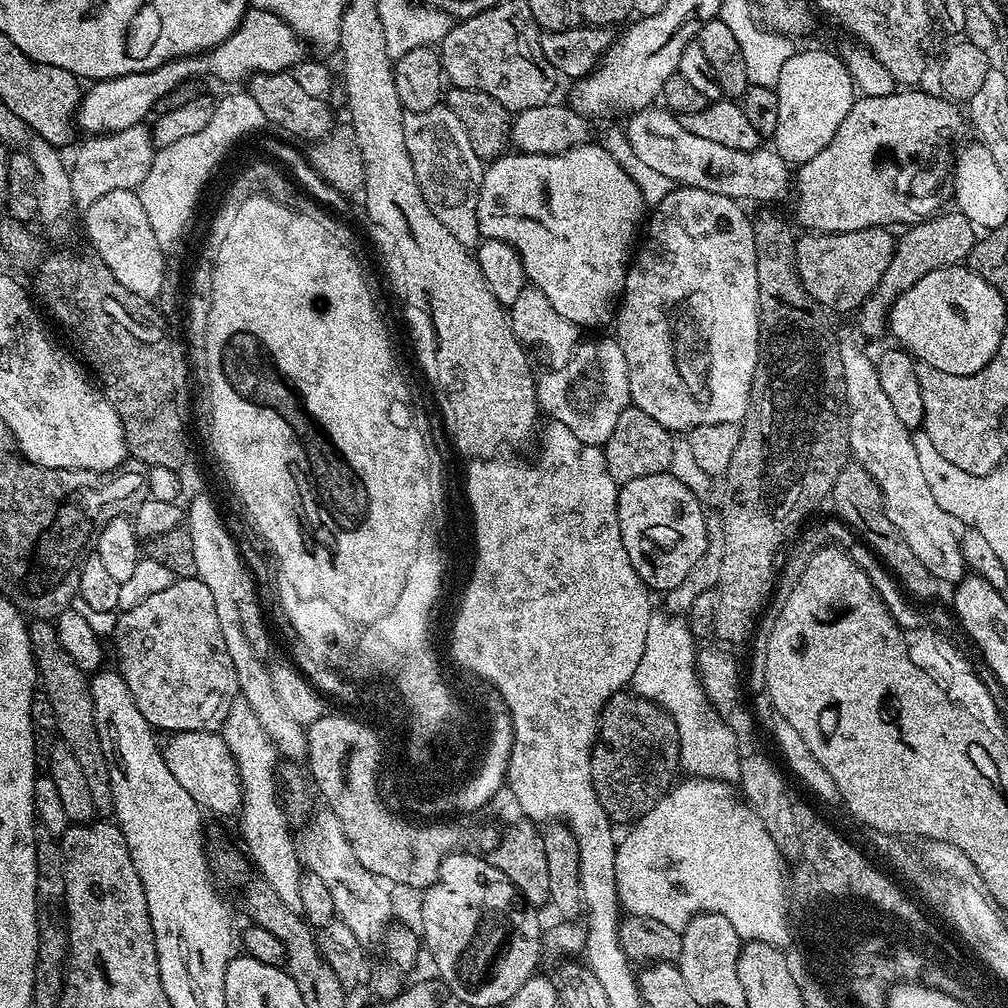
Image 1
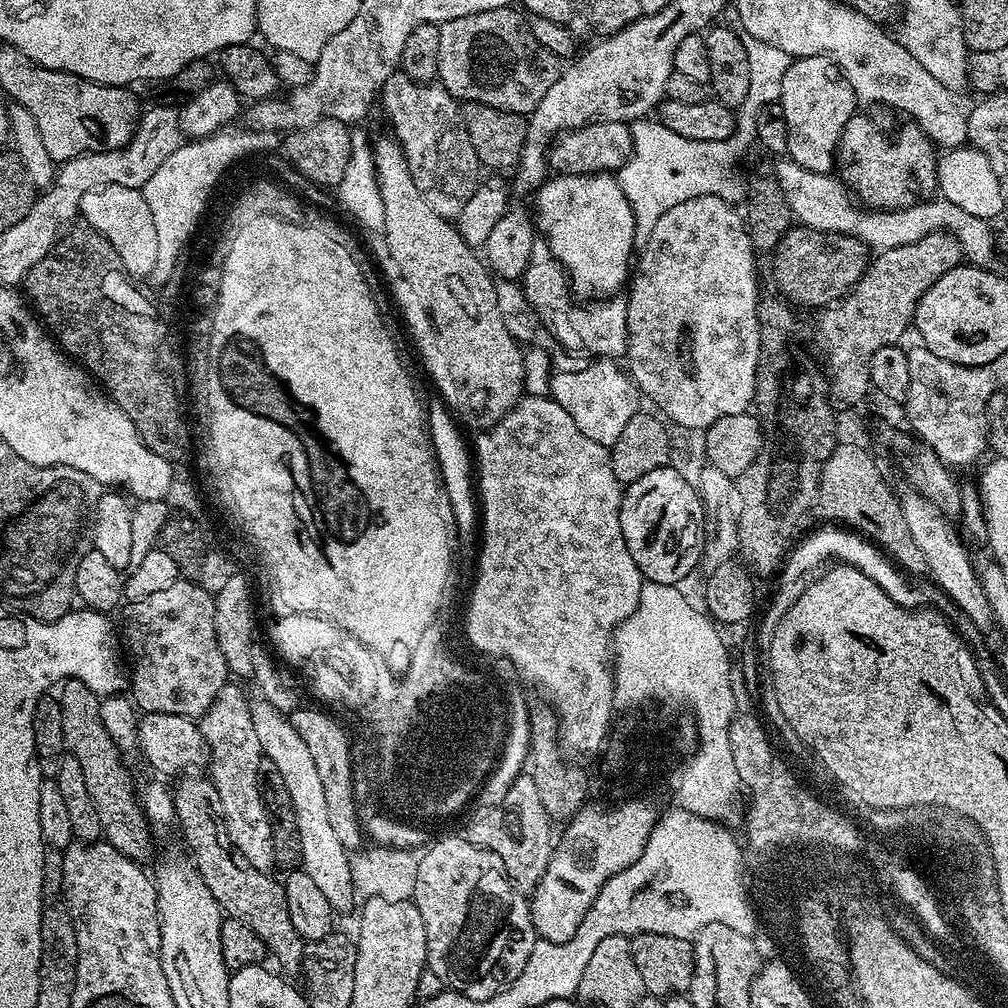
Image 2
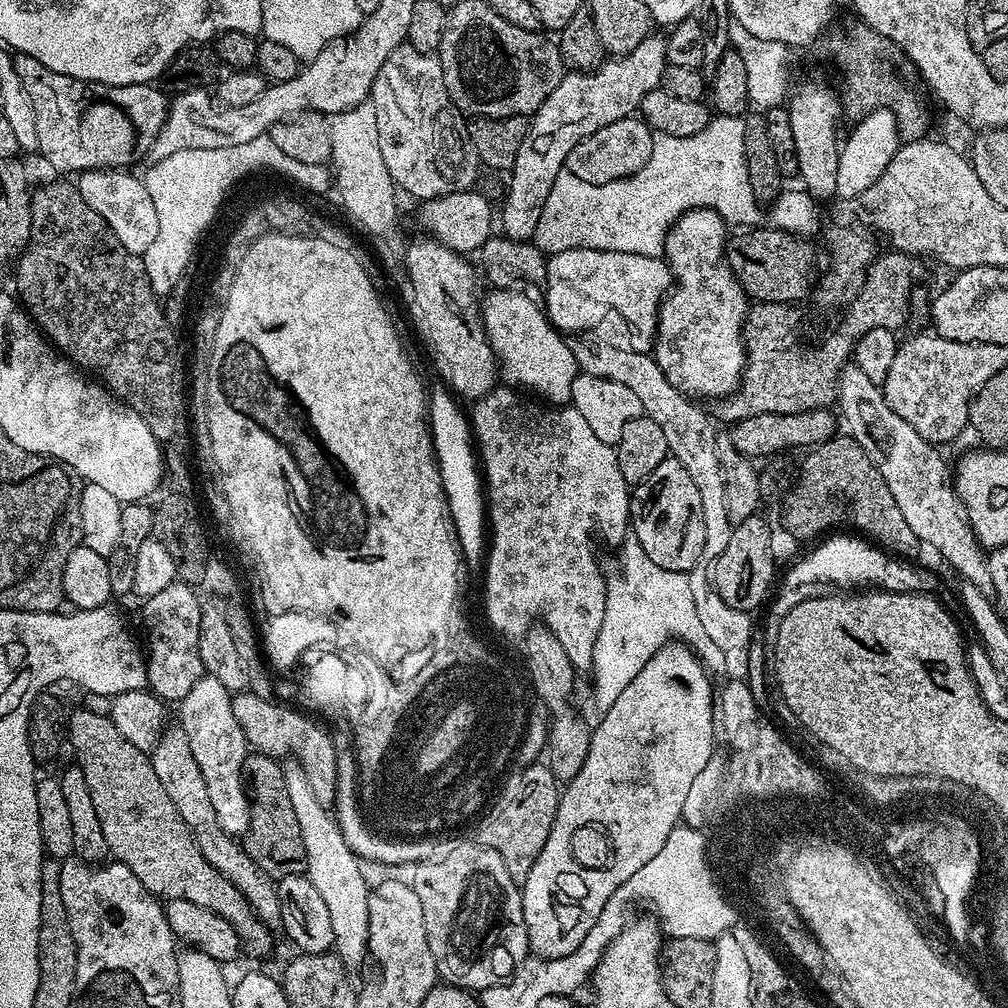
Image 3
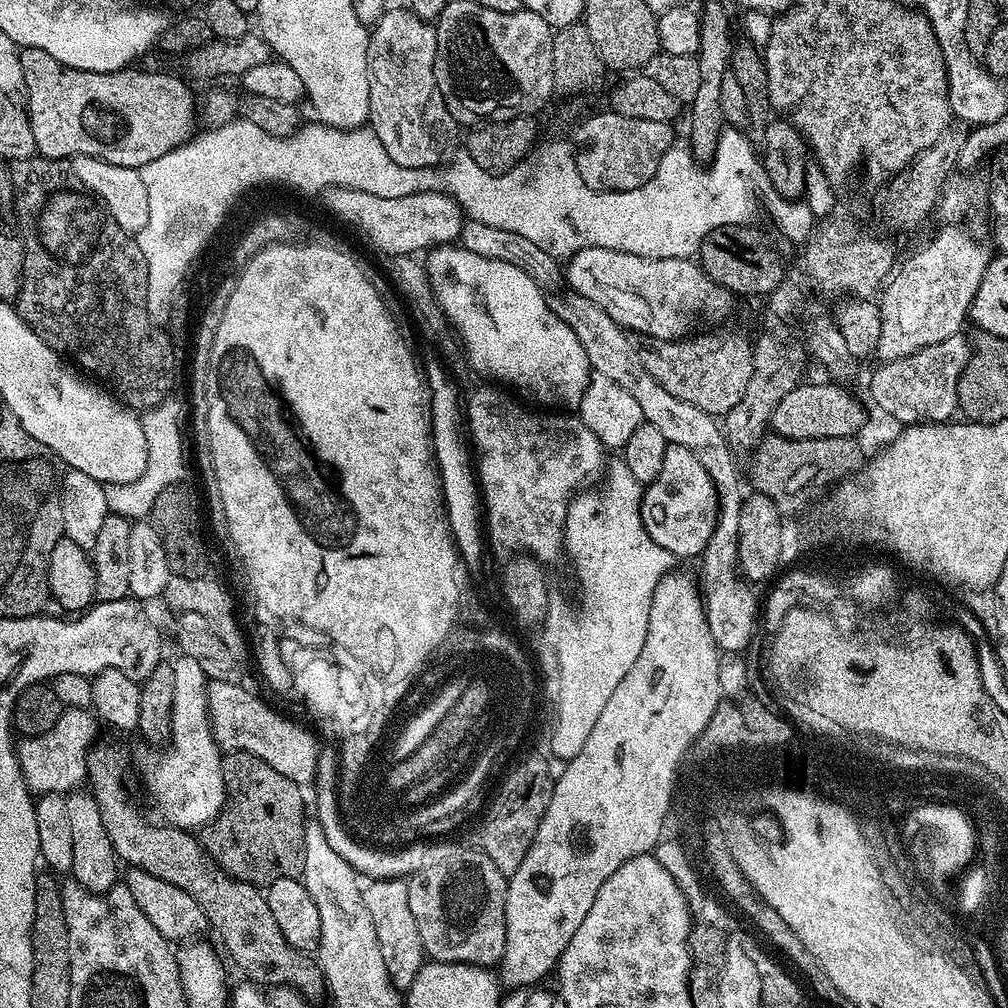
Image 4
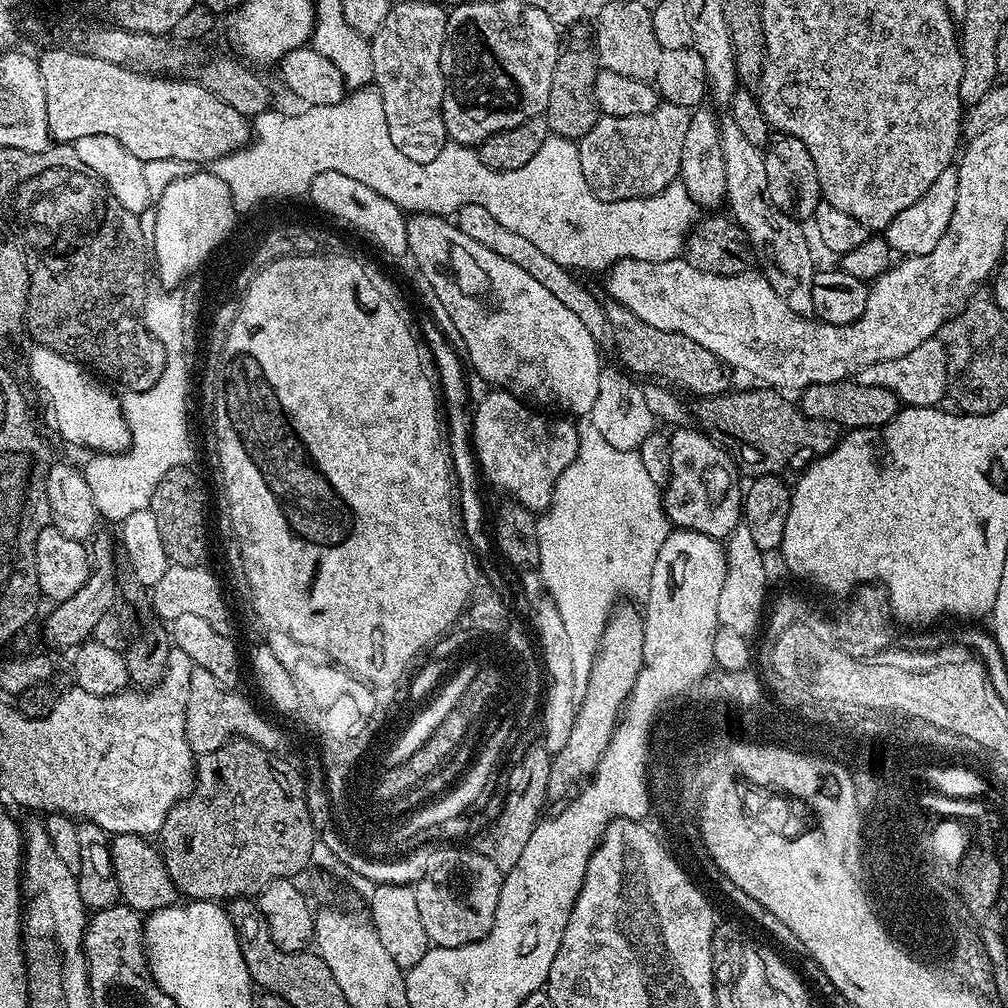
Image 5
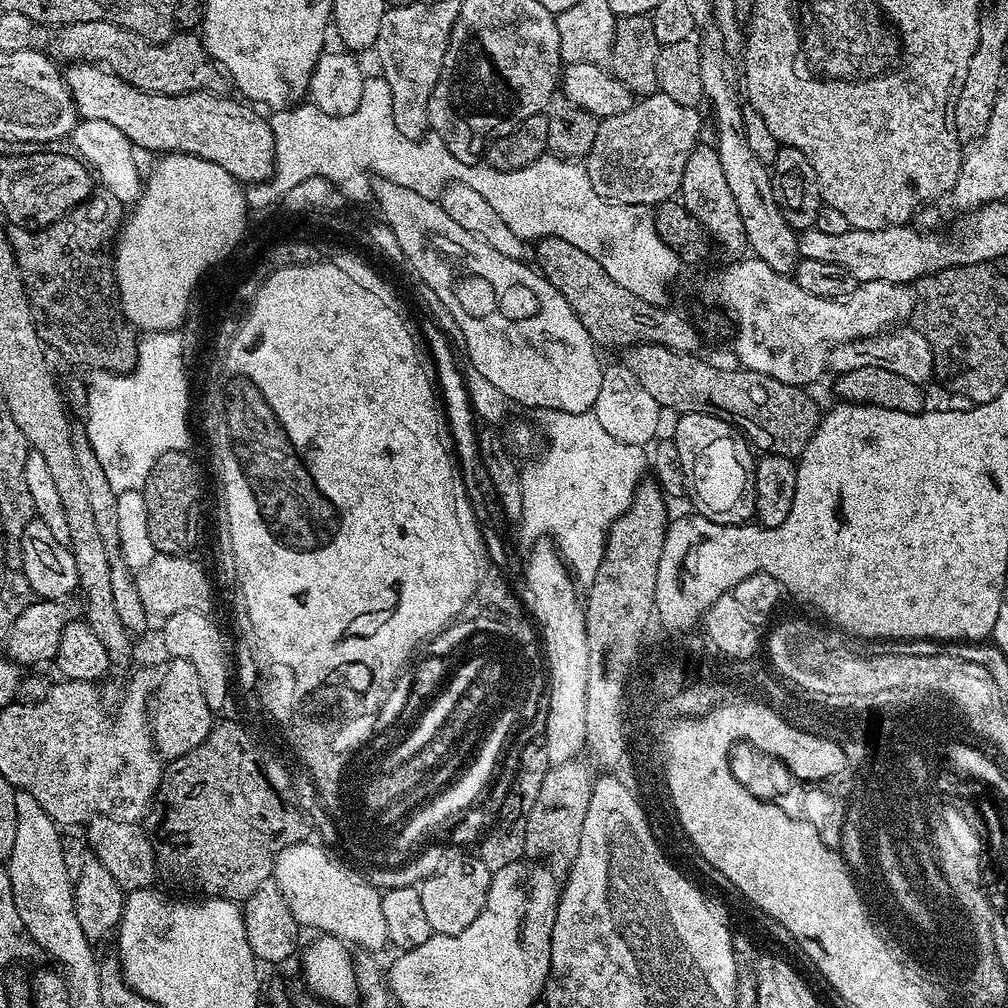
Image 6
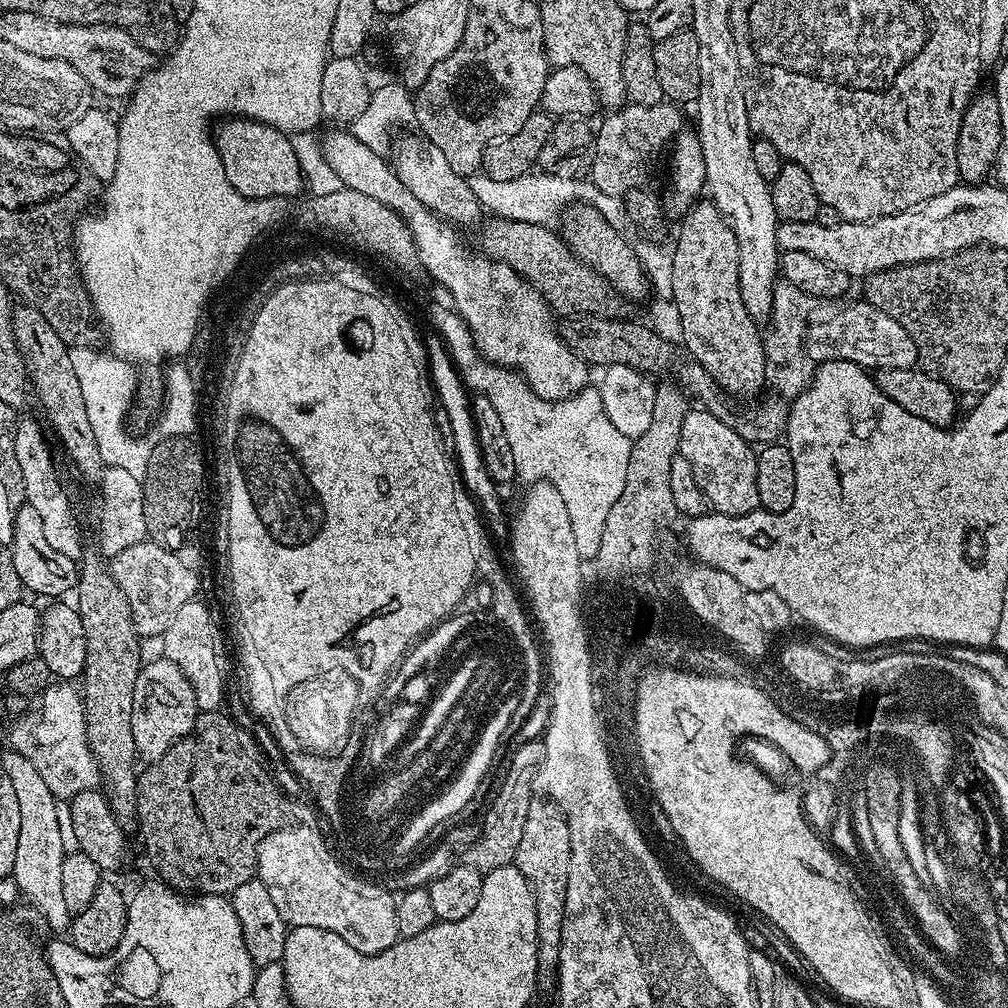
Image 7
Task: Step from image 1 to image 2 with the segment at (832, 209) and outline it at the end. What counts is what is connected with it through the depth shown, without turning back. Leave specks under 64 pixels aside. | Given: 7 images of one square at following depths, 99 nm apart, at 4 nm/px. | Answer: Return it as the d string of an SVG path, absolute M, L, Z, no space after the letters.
M863 114L854 115L846 122L838 145L838 176L861 205L879 206L884 210L909 208L937 191L938 148L917 123L904 123L893 136L887 136Z

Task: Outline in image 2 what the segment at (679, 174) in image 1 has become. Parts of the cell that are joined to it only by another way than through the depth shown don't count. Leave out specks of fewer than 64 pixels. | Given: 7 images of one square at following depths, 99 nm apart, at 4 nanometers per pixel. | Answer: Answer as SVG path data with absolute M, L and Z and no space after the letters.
M787 158L777 159L775 163L776 169L774 169L774 175L778 186L782 190L782 194L786 194L786 206L790 206L793 217L805 228L853 236L862 241L868 249L875 250L876 252L885 252L894 246L906 246L906 242L916 242L918 238L924 238L926 234L930 234L931 232L949 232L951 236L956 237L956 241L960 244L963 259L969 265L995 265L992 263L996 260L998 240L994 235L993 225L982 217L972 217L966 210L960 209L948 200L943 198L924 198L915 204L911 204L909 208L893 208L891 210L881 210L876 206L861 206L846 191L843 181L835 175L827 172L806 170L806 166L798 166L798 162Z

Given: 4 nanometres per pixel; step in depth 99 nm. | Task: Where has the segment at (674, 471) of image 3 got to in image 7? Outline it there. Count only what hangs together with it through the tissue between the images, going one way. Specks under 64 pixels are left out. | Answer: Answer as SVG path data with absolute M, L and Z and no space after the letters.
M689 407L682 421L679 455L690 462L690 470L694 470L694 478L703 490L711 511L727 516L741 516L760 508L758 466L753 445L707 407Z

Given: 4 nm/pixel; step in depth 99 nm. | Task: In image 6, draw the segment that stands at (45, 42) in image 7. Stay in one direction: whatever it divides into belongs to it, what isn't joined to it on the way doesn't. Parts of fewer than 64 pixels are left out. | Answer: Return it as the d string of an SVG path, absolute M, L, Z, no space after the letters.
M74 22L55 29L52 36L51 55L57 61L79 62L81 64L99 64L101 68L122 78L133 88L143 92L160 92L164 96L181 96L184 92L199 92L207 89L208 64L210 57L204 48L204 41L195 31L177 31L164 44L150 44L138 34L110 22Z

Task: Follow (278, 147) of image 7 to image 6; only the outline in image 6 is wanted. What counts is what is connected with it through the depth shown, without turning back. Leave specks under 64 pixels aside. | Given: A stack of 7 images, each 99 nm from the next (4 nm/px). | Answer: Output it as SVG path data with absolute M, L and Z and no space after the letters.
M76 62L69 68L72 69L64 72L64 81L72 91L72 100L76 104L79 119L110 122L118 126L118 130L122 130L122 134L126 134L126 138L130 138L130 142L137 149L145 148L148 152L156 152L155 154L191 152L198 158L222 166L226 174L230 174L244 186L265 183L271 180L272 173L276 171L276 146L269 117L263 111L255 112L252 109L255 107L243 99L231 100L228 96L215 96L212 90L184 92L181 96L164 96L160 92L143 92L133 88L108 69L101 68L99 64Z

